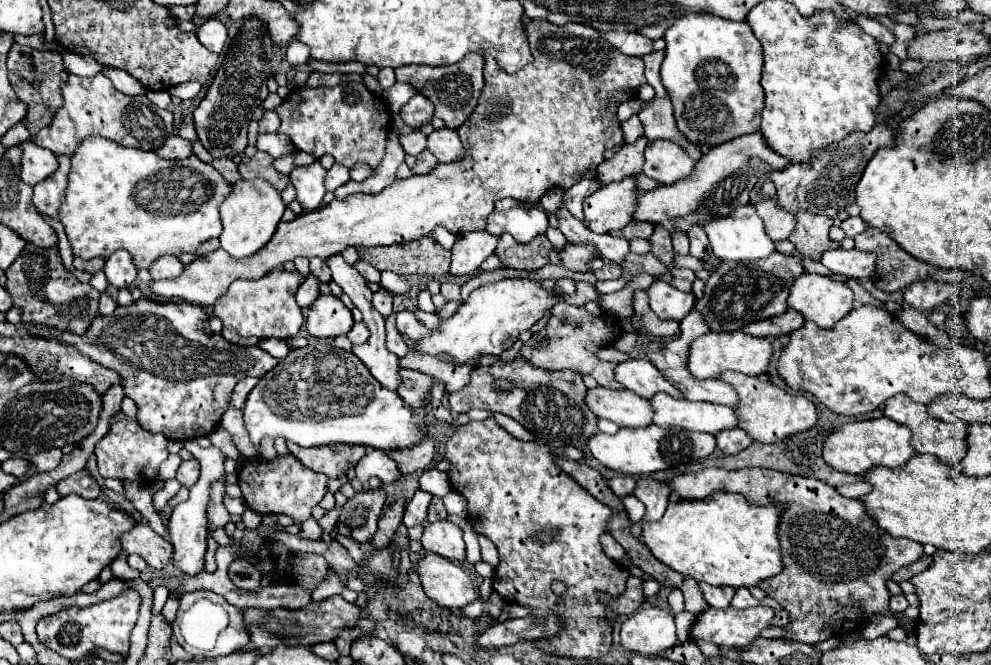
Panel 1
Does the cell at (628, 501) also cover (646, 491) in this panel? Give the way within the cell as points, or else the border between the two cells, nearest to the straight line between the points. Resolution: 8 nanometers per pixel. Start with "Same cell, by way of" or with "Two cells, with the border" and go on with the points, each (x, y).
Two cells, with the border (632, 523), (640, 522), (644, 518), (644, 515), (646, 514), (646, 506), (634, 494)

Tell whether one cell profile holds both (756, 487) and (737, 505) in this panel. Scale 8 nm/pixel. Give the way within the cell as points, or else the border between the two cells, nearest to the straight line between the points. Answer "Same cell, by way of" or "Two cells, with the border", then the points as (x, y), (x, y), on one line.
Two cells, with the border (698, 500), (704, 500), (715, 492), (742, 494), (750, 502), (750, 505), (779, 505), (782, 508), (780, 520)

